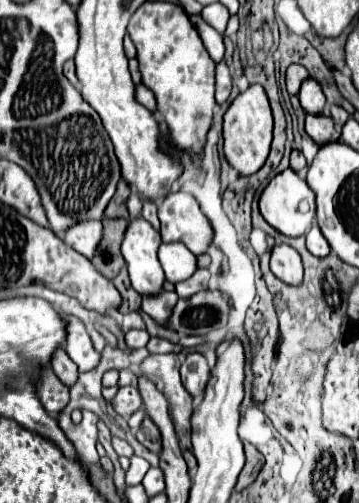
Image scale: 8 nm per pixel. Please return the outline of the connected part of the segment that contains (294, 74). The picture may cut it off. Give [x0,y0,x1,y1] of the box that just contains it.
[286,63,308,95]

